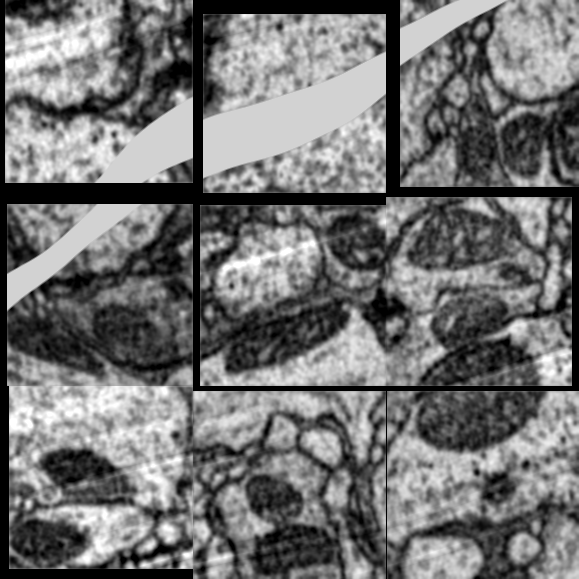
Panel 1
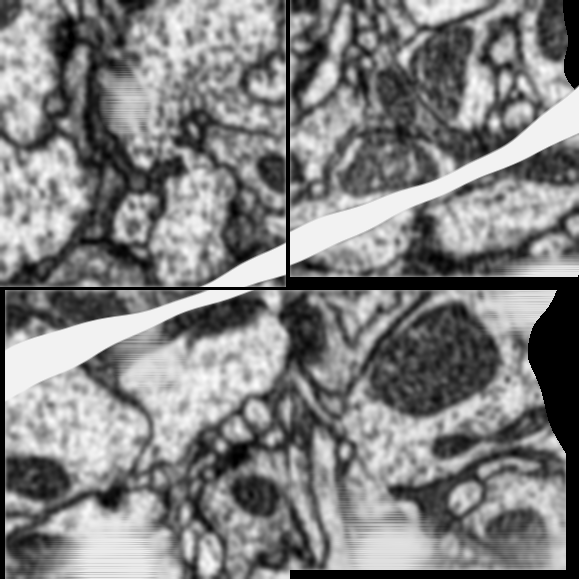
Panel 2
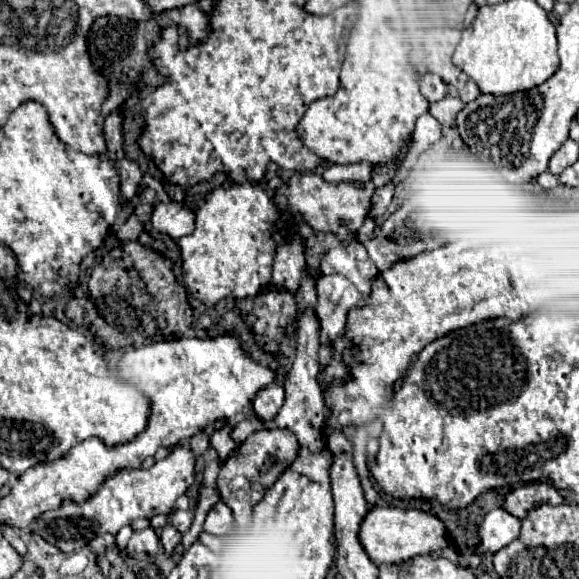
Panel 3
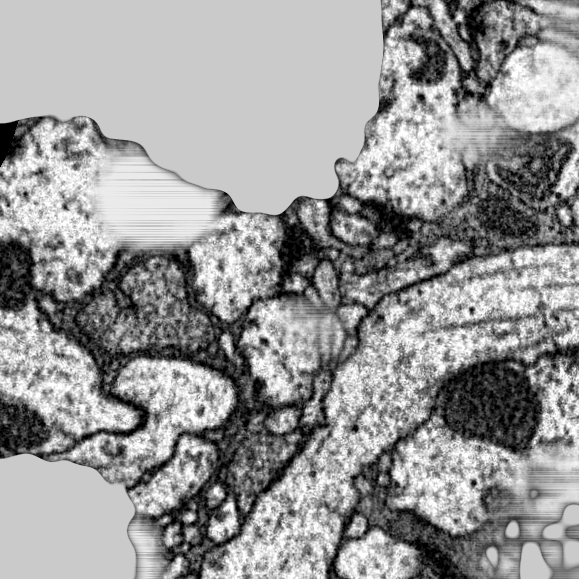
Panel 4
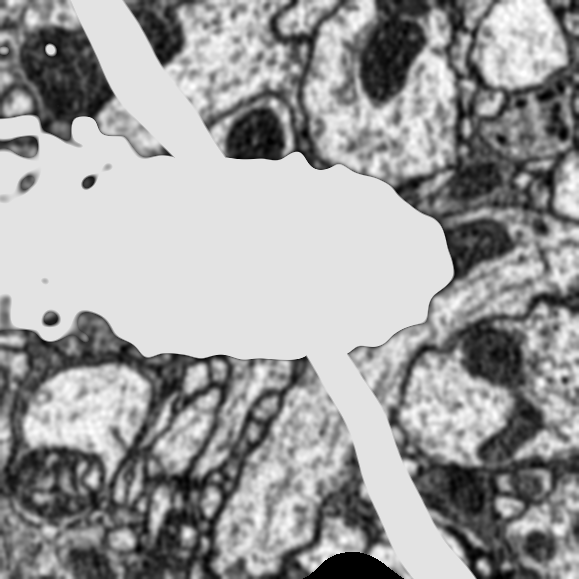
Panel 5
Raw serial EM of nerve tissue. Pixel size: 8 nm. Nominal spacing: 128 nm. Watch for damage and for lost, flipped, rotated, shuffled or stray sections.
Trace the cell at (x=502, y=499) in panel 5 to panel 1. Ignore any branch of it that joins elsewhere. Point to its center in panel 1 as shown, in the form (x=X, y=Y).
(x=521, y=549)

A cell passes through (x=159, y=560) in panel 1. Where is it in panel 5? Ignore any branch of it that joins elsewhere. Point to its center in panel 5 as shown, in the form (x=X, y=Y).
(x=123, y=540)

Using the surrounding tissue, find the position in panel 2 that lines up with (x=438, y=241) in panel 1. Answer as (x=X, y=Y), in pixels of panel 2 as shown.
(x=380, y=166)

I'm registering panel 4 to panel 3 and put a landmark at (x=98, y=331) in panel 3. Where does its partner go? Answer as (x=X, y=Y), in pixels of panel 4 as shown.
(x=116, y=336)

